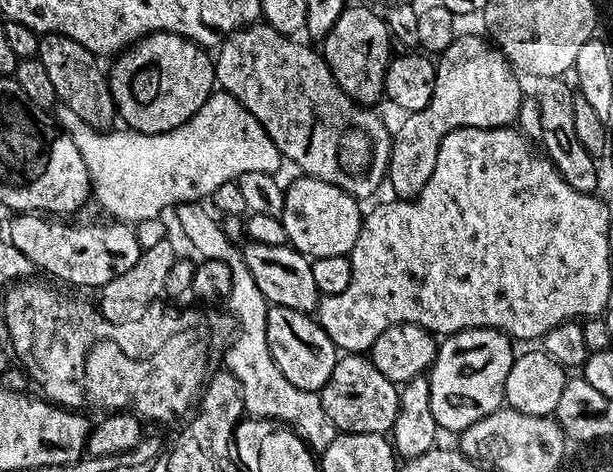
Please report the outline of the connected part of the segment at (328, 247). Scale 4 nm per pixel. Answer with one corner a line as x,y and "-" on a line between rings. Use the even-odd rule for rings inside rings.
298,177
291,187
285,188
285,192
286,200
280,218
284,225
286,243
311,260
337,255
349,256
360,237
364,218
363,208
358,208
361,207
359,200
328,181
309,177

